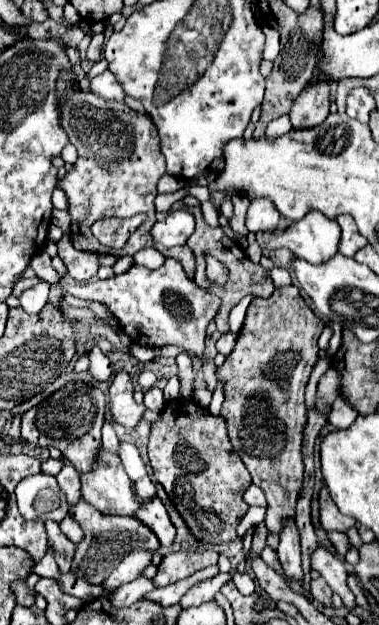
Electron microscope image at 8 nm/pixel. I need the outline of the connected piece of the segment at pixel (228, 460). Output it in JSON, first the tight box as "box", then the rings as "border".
{"box":[149,400,251,544],"border":[[[193,400],[167,402],[161,420],[151,424],[149,460],[157,482],[167,490],[197,540],[221,544],[237,536],[237,524],[247,512],[241,496],[251,484],[251,478],[229,442],[221,416],[209,414]]]}

